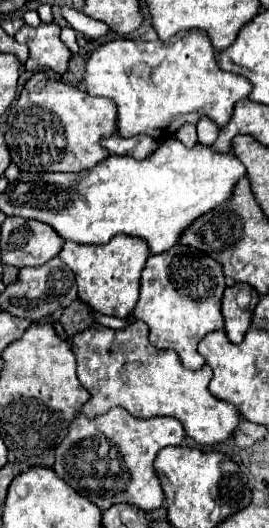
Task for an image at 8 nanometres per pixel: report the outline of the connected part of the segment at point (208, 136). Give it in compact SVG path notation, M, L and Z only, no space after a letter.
M203 116L196 125L198 141L205 145L211 145L219 134L219 126Z

